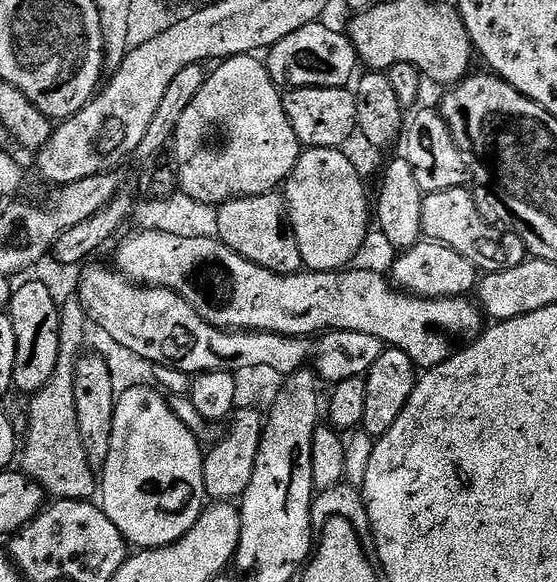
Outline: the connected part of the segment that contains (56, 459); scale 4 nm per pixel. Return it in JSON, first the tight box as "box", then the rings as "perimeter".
{"box":[21,301,97,500],"perimeter":[[[78,301],[62,303],[57,368],[49,384],[45,384],[45,388],[38,390],[30,399],[31,423],[27,426],[27,443],[24,446],[22,443],[21,446],[21,462],[23,458],[24,466],[22,469],[34,478],[44,491],[52,490],[54,497],[59,500],[91,500],[97,494],[97,474],[87,463],[85,444],[81,440],[77,424],[77,404],[73,396],[75,364],[79,361],[87,341],[88,325],[88,317],[83,313]]]}

